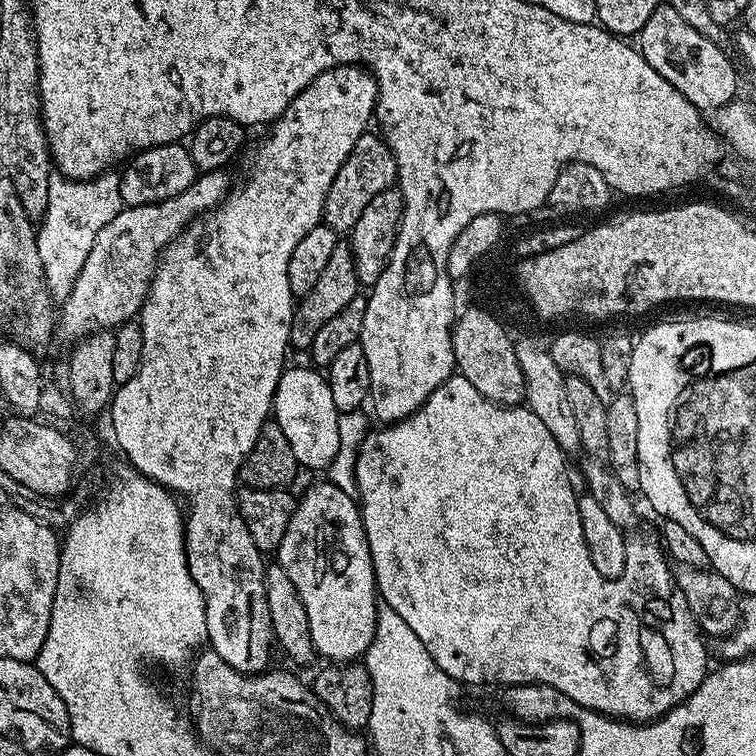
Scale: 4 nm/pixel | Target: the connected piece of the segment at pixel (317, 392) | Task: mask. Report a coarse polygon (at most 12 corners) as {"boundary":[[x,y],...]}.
{"boundary":[[284,370],[272,418],[297,465],[338,454],[340,415],[325,375]]}

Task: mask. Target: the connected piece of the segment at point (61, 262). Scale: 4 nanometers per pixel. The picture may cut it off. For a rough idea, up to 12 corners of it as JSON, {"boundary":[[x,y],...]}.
{"boundary":[[50,172],[37,227],[48,293],[68,300],[125,207],[119,175]]}

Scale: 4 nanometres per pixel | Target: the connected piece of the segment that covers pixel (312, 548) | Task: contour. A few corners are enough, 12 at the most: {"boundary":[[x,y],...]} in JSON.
{"boundary":[[296,501],[275,559],[317,657],[356,662],[378,593],[359,503]]}

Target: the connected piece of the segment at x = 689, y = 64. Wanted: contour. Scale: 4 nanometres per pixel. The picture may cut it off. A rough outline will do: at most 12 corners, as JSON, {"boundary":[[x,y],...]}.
{"boundary":[[668,3],[638,34],[646,62],[702,112],[735,99],[725,49]]}

